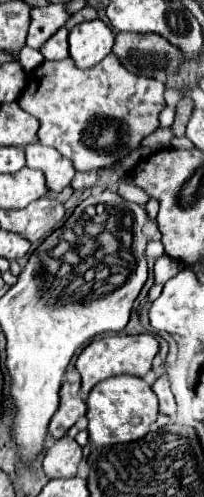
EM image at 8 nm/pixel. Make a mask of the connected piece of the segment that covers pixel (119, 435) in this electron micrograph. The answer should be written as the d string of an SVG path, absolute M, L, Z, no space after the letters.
M116 375L100 381L90 391L86 405L88 405L86 417L88 417L90 441L102 447L142 439L158 417L158 399L154 391L142 377L134 375Z

